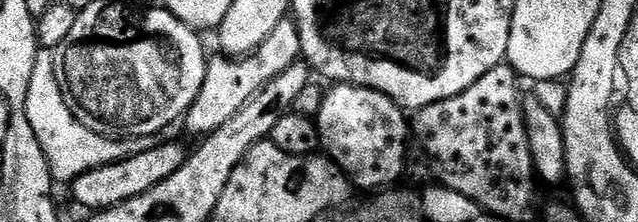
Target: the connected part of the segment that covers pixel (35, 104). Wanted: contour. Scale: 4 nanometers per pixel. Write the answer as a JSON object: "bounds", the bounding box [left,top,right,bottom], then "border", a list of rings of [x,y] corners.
{"bounds":[26,50,161,184],"border":[[[52,50],[39,51],[26,101],[27,121],[31,121],[31,129],[35,129],[35,137],[39,137],[39,145],[43,145],[43,153],[49,162],[49,172],[58,184],[72,184],[73,180],[91,169],[99,169],[108,163],[118,163],[131,155],[147,153],[161,146],[161,135],[148,135],[142,139],[115,139],[87,129],[87,125],[83,125],[83,121],[79,121],[75,113],[71,113],[63,97],[63,89],[57,76],[58,62],[58,56]]]}

